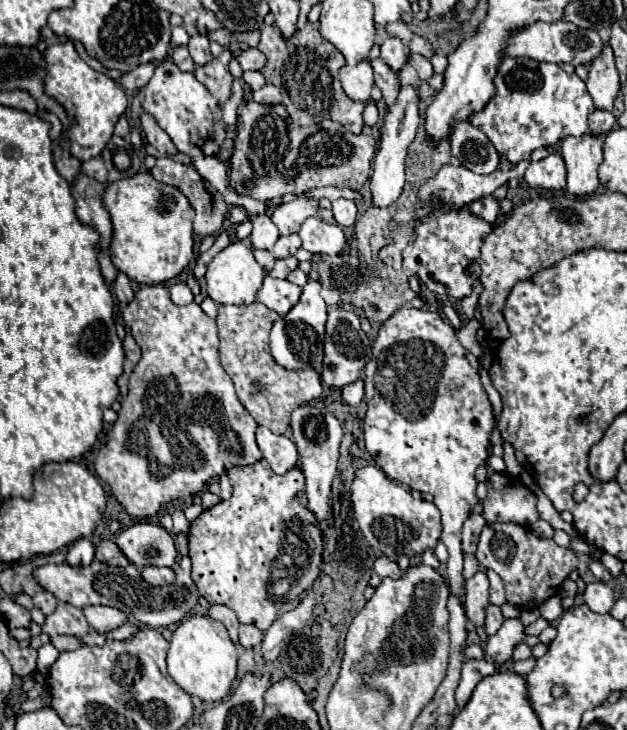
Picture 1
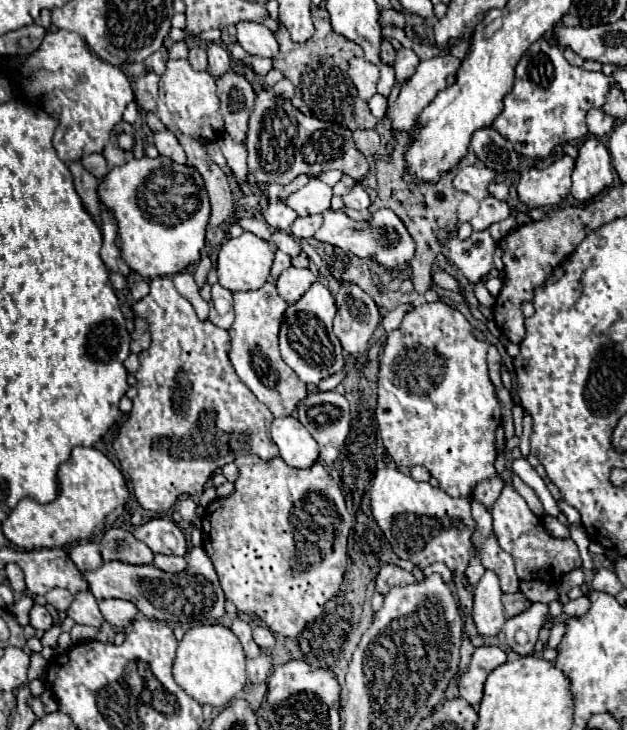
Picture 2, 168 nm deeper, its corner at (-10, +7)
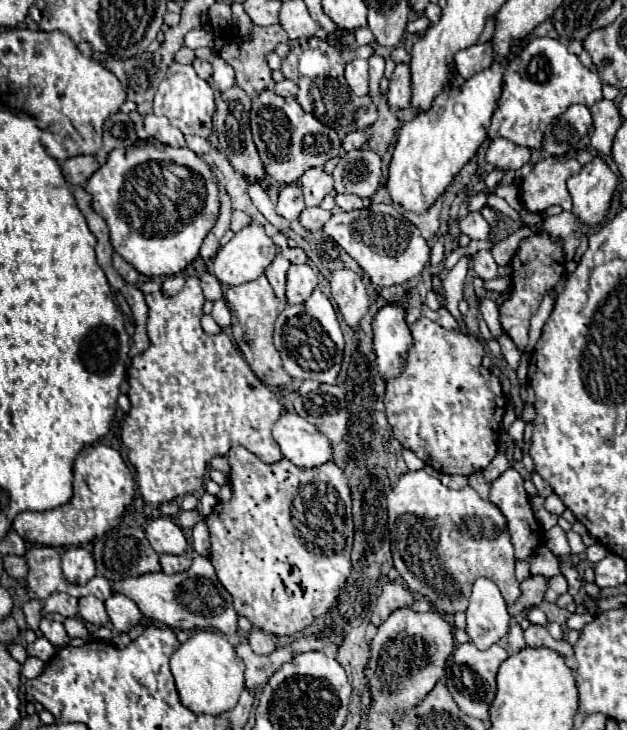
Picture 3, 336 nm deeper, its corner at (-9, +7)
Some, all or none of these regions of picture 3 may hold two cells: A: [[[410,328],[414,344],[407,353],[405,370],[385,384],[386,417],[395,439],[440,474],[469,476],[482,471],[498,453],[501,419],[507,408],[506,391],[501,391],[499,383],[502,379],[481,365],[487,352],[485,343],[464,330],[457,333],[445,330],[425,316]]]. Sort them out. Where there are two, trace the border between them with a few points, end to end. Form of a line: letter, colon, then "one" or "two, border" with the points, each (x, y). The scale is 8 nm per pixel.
A: one

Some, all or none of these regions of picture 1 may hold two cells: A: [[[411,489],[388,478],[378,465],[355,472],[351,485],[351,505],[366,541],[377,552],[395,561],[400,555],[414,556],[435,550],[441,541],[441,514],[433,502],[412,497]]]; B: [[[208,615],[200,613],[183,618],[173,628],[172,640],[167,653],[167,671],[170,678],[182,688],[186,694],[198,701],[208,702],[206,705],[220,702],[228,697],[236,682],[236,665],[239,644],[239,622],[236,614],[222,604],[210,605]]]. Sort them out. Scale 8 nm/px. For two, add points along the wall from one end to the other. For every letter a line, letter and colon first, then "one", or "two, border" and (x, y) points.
A: one
B: two, border (208, 615), (223, 625), (231, 641), (238, 649)

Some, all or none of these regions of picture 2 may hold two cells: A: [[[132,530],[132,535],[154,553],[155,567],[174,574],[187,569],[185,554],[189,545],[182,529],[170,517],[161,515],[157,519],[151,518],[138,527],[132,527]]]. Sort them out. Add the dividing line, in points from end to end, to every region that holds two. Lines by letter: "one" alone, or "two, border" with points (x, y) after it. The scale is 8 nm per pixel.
A: two, border (154, 554), (162, 553), (184, 556)

